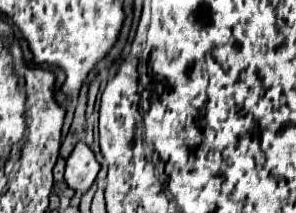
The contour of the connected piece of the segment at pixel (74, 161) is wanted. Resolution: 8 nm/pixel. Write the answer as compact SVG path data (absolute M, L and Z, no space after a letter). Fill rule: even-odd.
M81 141L75 145L73 153L67 159L65 165L65 181L67 185L77 191L77 193L87 193L91 183L95 181L97 173L99 173L99 163L93 155L93 151Z

